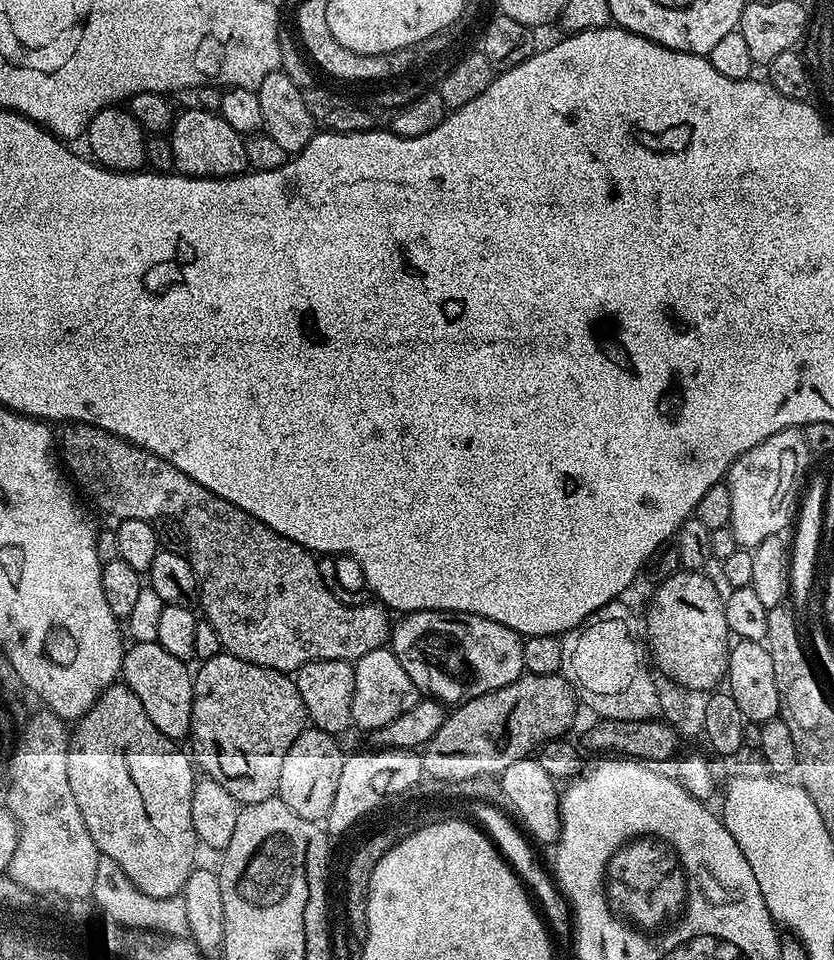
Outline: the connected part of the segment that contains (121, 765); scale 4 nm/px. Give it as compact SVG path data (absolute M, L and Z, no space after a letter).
M123 682L111 684L105 692L101 692L100 697L94 702L94 706L90 706L88 713L75 721L70 732L68 749L70 790L74 790L74 802L78 802L82 822L86 822L86 830L90 830L90 838L94 838L96 849L100 851L101 856L108 856L114 862L118 862L118 866L122 866L126 878L130 878L130 882L134 882L134 886L138 886L138 890L142 894L150 894L150 898L166 898L168 900L171 896L181 895L187 879L190 878L194 865L197 863L195 860L198 841L192 825L192 795L196 789L198 776L194 771L194 764L189 753L185 749L184 753L180 747L181 745L177 741L166 738L166 734L162 734L162 730L158 730L158 726L154 726L154 722L150 722L146 709L142 707L142 702L138 702L138 694L134 694L134 690L130 690L128 685Z

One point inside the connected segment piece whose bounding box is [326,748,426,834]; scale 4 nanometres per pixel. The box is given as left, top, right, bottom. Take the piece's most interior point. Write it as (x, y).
(368, 779)

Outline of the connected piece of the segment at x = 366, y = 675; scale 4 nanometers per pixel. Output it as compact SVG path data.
M385 646L378 650L370 650L354 664L354 698L352 699L352 724L365 728L368 734L378 728L385 728L394 718L406 714L410 706L421 700L421 693L410 682L410 674L402 670L402 662Z

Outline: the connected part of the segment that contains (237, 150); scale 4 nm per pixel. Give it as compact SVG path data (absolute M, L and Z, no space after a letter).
M183 109L172 121L170 141L175 171L185 176L235 176L248 168L245 137L223 120L219 112Z

